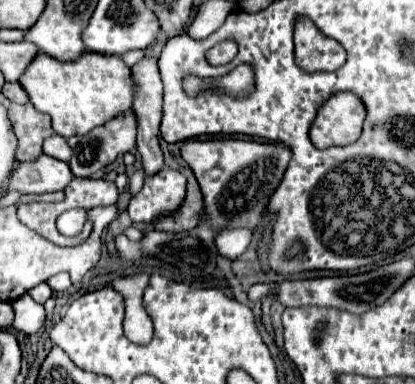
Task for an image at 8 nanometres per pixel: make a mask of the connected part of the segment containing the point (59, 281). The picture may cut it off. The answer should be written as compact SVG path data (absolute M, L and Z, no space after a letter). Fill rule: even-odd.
M57 273L53 277L49 277L47 285L53 289L53 291L65 291L71 287L71 281L69 281L69 275L67 273Z

